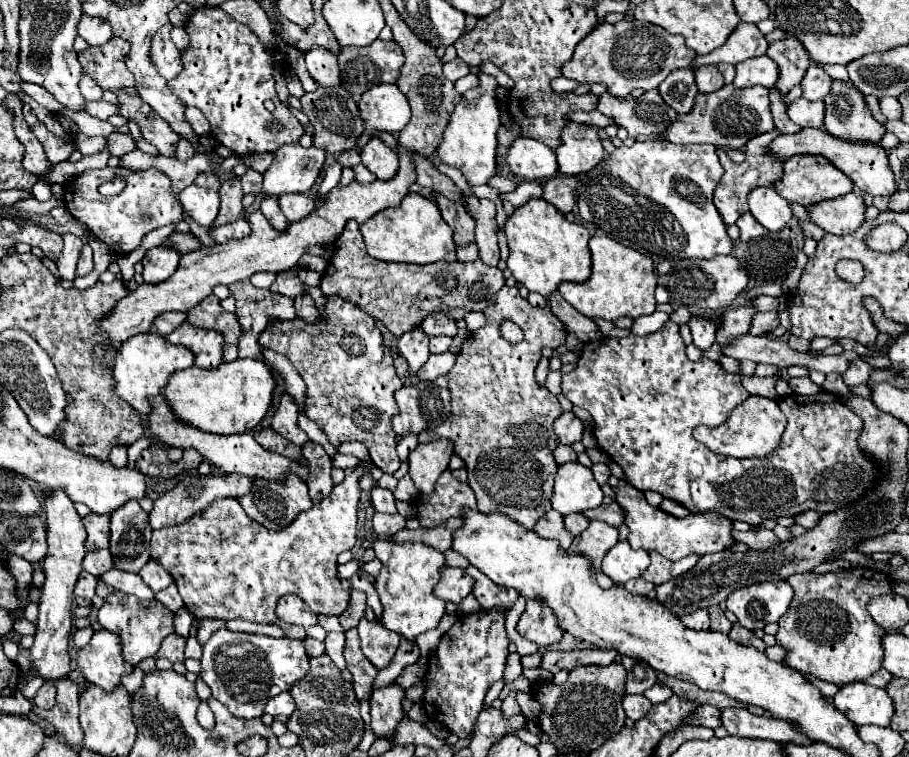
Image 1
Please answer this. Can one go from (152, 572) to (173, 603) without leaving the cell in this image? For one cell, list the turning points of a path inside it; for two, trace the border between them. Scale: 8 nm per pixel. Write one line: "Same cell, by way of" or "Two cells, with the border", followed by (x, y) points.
Two cells, with the border (155, 593), (158, 593), (159, 591), (166, 589), (167, 587), (169, 587), (169, 585), (171, 585), (171, 583), (174, 582)

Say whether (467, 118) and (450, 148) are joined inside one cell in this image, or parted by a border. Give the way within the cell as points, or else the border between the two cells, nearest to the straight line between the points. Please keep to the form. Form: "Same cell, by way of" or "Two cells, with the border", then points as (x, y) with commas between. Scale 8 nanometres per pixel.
Same cell, by way of (457, 133)

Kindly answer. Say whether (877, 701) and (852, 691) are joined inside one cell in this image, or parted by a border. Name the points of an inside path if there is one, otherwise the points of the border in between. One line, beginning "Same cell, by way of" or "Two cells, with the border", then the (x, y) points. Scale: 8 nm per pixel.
Same cell, by way of (861, 705)

